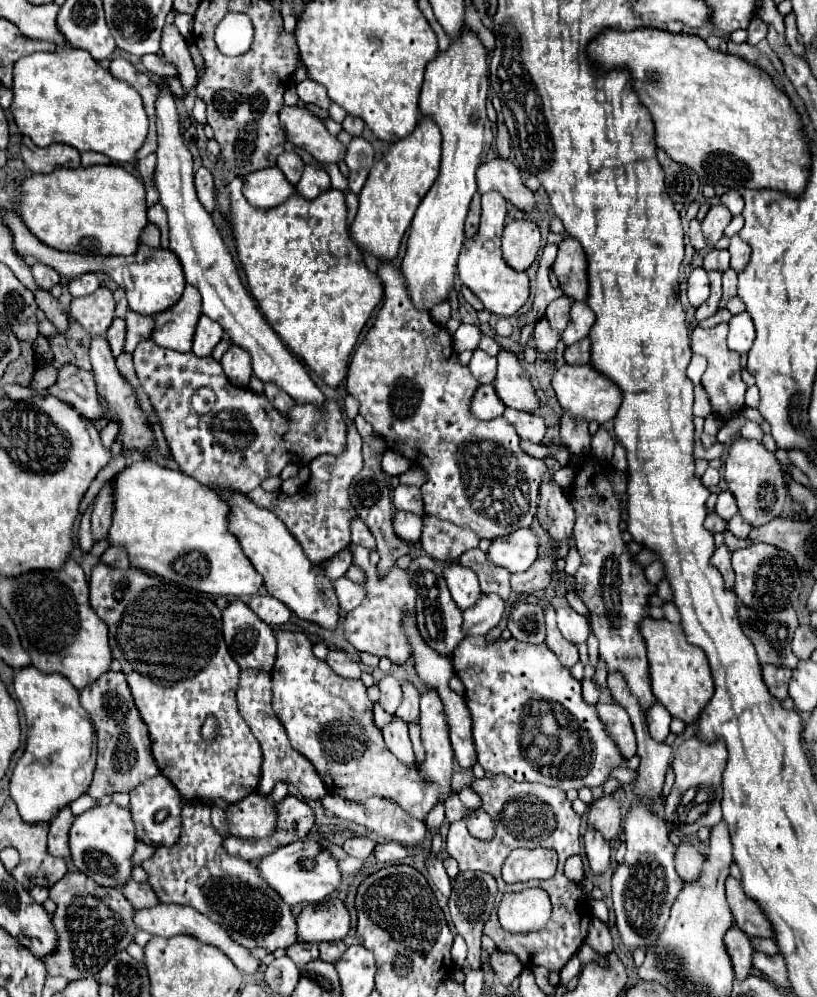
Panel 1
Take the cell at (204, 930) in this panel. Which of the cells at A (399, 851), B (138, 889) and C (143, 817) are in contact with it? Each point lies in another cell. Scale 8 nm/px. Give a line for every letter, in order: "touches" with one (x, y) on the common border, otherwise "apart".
A: apart
B: touches (148, 907)
C: apart

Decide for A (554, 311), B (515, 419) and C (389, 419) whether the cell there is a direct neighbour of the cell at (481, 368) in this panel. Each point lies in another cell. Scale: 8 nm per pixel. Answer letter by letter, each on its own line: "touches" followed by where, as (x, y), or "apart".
A: apart
B: apart
C: touches (473, 374)

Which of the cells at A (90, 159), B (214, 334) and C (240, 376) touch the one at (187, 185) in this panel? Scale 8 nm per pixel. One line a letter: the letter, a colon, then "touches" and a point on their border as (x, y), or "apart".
A: apart
B: touches (214, 320)
C: touches (249, 355)

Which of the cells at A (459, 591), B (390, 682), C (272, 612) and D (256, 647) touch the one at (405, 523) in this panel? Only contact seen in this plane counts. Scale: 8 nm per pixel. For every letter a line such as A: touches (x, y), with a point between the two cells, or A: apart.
A: apart
B: apart
C: apart
D: apart

